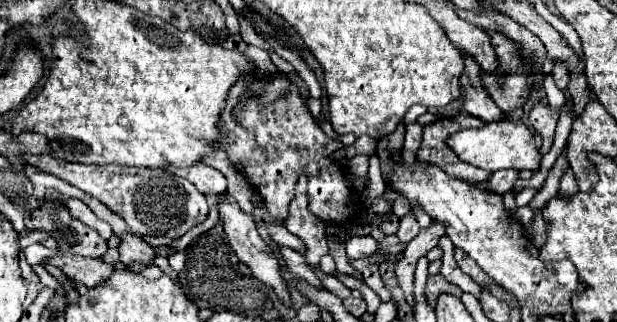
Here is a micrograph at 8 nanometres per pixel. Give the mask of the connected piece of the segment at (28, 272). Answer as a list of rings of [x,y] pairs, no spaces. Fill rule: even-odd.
[[[22,248],[19,253],[19,266],[25,281],[40,281],[37,275],[35,275],[32,267],[26,262],[24,250]]]

